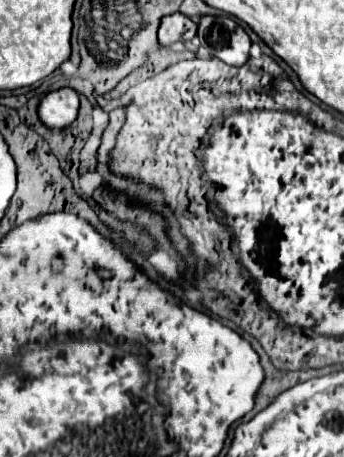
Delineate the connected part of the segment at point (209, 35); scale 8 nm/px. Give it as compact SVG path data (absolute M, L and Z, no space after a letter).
M203 16L197 38L205 54L229 66L243 66L249 60L251 40L247 32L229 16Z

